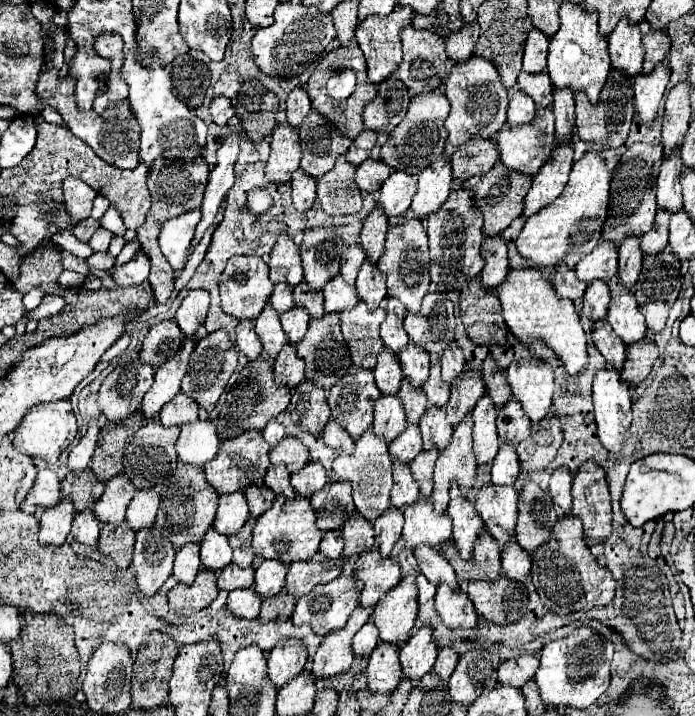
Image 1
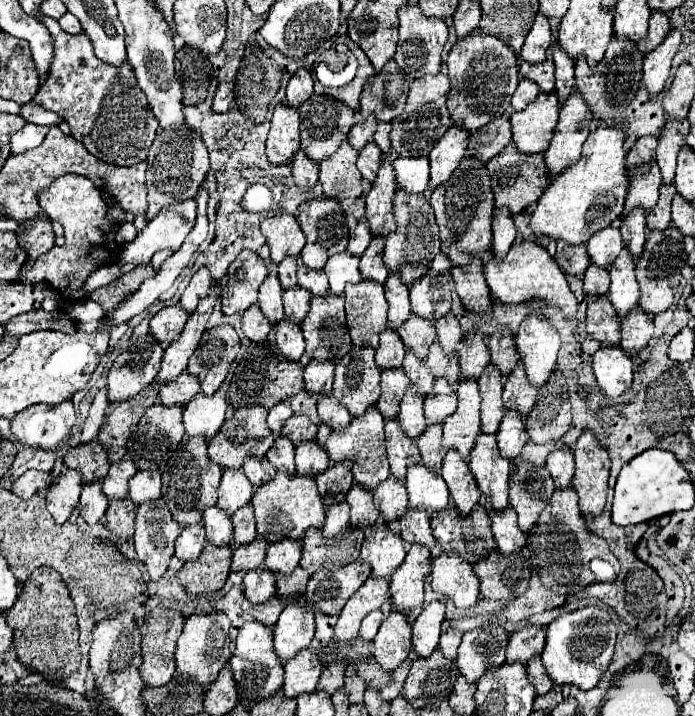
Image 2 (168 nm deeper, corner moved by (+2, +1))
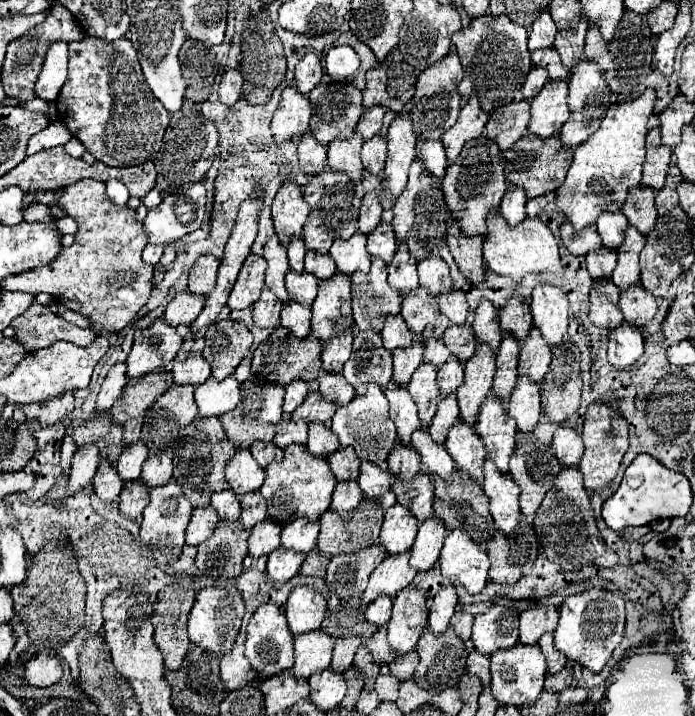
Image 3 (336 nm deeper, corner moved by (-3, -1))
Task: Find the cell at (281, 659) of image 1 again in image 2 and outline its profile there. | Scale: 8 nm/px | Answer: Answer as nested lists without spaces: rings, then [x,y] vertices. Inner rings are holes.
[[[288,603],[274,627],[274,647],[276,647],[276,653],[280,657],[282,663],[286,663],[288,659],[292,659],[300,649],[306,649],[314,637],[314,631],[316,631],[316,625],[314,625],[314,611],[312,607],[308,605],[298,605],[298,603]]]

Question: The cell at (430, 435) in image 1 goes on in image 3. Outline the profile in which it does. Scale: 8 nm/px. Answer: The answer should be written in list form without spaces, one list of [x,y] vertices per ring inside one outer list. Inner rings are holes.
[[[449,357],[437,371],[437,387],[441,397],[457,393],[457,389],[463,385],[463,363],[457,357]]]

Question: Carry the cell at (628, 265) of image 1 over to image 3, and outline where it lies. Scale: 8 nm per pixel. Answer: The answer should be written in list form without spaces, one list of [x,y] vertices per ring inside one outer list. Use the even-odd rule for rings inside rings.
[[[631,189],[623,215],[629,219],[629,225],[639,229],[641,235],[647,235],[655,227],[657,211],[655,211],[655,191],[653,189]]]

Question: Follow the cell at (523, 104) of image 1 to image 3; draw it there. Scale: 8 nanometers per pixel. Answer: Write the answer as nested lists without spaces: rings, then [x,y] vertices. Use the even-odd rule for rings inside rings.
[[[533,67],[521,87],[521,93],[523,93],[523,99],[525,101],[533,101],[533,97],[539,93],[539,89],[547,83],[547,71],[545,69],[539,69],[539,67]]]

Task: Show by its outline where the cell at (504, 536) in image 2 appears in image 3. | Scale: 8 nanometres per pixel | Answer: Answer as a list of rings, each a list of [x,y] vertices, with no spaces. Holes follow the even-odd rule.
[[[485,461],[485,483],[483,491],[489,497],[489,511],[495,519],[495,525],[501,533],[513,535],[519,521],[521,521],[521,511],[519,511],[519,487],[515,481],[511,481],[509,473],[499,473],[491,461]]]

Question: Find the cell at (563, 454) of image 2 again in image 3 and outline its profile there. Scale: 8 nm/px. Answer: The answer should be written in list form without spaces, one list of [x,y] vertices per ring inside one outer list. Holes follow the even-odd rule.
[[[561,427],[553,435],[553,451],[563,467],[577,467],[583,457],[583,441],[579,431]]]

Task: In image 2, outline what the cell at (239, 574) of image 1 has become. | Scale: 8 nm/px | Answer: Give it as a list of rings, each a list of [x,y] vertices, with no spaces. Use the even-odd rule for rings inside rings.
[[[258,537],[252,543],[248,543],[248,547],[236,547],[232,557],[232,571],[258,569],[264,563],[266,547],[268,547],[266,539],[258,539]]]

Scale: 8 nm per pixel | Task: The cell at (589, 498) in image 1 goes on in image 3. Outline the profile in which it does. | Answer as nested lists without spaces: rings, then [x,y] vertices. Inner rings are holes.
[[[591,403],[585,413],[585,423],[583,423],[583,443],[585,443],[585,453],[579,463],[579,471],[583,473],[585,489],[591,495],[601,493],[609,489],[611,481],[617,475],[621,459],[629,447],[627,423],[623,423],[621,417],[613,409],[609,409],[605,403]]]

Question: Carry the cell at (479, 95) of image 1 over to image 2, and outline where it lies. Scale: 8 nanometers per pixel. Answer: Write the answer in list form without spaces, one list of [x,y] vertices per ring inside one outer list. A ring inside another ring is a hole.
[[[478,29],[470,37],[462,37],[450,49],[448,75],[452,81],[448,93],[448,111],[454,123],[462,123],[468,131],[476,131],[490,123],[490,119],[508,113],[510,97],[518,87],[518,55],[502,39],[484,35]]]

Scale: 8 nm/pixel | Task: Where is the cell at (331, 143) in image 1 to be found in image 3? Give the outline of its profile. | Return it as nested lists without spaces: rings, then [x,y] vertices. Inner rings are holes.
[[[319,83],[309,93],[309,103],[313,109],[311,135],[323,145],[329,145],[331,141],[335,141],[339,137],[343,137],[343,139],[351,137],[359,117],[365,111],[361,105],[361,91],[355,89],[351,83]]]

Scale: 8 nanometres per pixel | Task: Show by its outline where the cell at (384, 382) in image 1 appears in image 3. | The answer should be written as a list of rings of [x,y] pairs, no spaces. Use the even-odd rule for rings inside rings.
[[[387,317],[385,327],[381,331],[383,337],[383,347],[387,351],[395,351],[395,349],[407,349],[413,343],[413,335],[407,329],[405,321],[399,317]]]

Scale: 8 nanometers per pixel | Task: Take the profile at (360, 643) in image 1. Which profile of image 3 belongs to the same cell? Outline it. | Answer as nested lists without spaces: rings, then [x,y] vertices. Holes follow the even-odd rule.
[[[379,597],[379,601],[373,601],[371,605],[367,605],[365,619],[371,625],[383,627],[389,621],[389,617],[391,617],[391,603],[393,603],[391,597]]]

